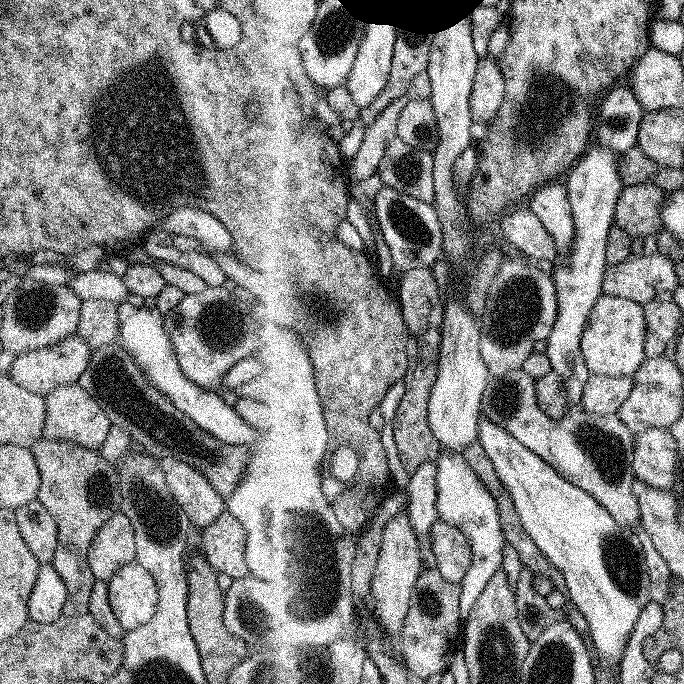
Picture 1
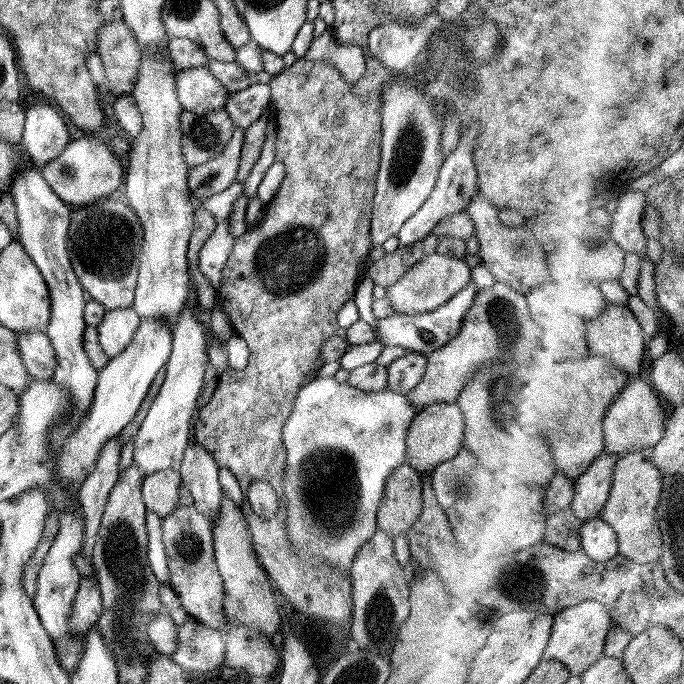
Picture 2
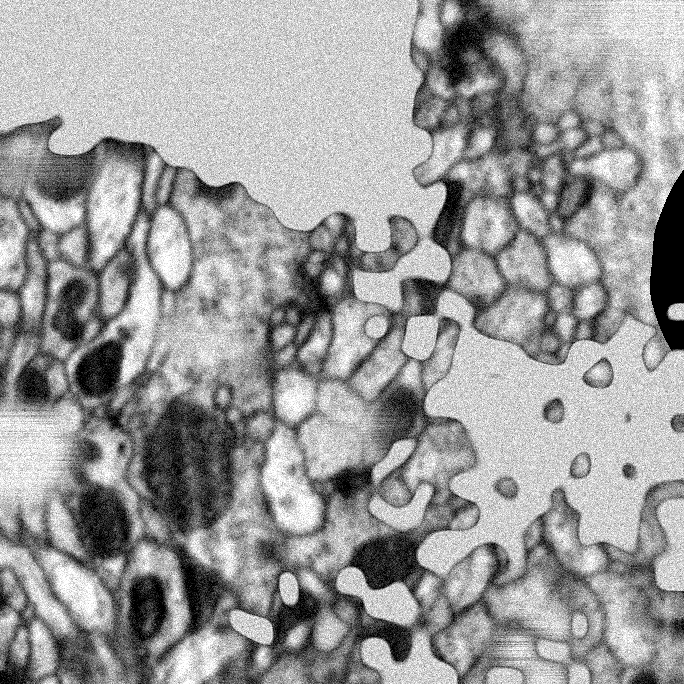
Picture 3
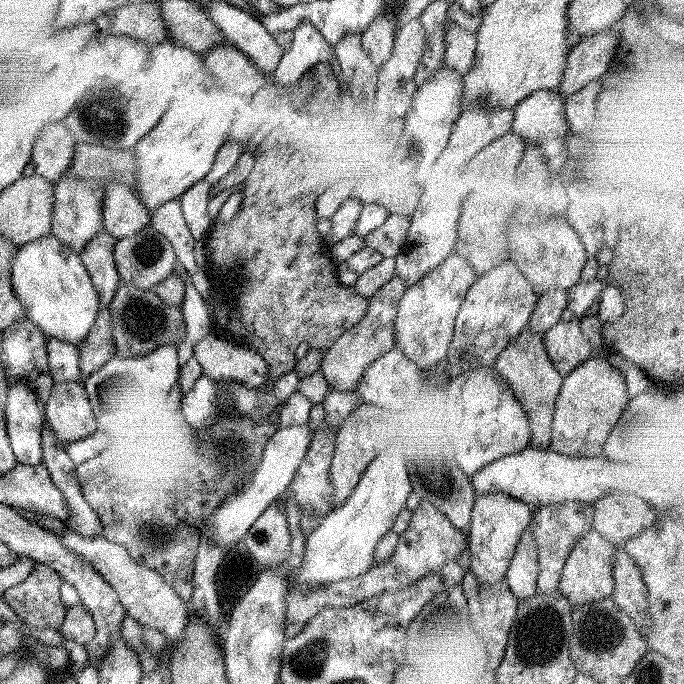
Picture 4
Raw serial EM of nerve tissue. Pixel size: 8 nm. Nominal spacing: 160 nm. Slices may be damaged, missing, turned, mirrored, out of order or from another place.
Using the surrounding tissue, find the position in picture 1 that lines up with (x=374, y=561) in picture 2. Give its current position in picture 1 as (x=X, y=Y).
(x=256, y=594)

